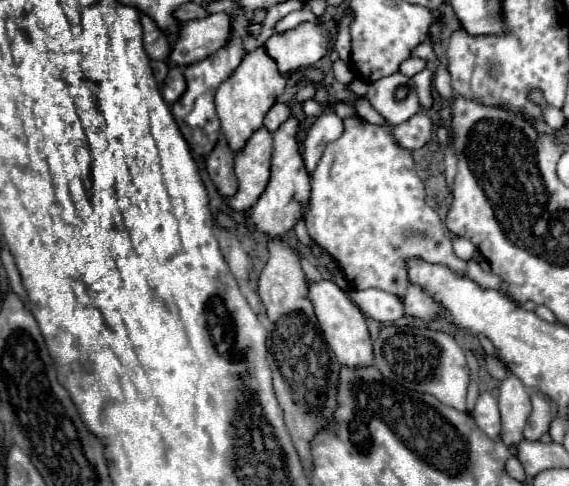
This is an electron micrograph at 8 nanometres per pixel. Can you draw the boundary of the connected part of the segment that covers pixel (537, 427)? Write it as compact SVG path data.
M532 393L530 397L532 397L532 413L524 427L524 439L538 441L548 431L552 411L550 411L550 403L544 399L542 393Z

